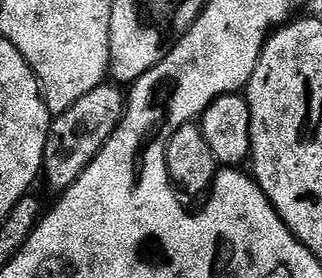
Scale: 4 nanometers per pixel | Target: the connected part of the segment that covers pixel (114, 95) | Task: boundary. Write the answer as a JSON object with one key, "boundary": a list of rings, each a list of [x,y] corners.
{"boundary":[[[105,82],[90,90],[90,94],[78,98],[70,110],[53,119],[52,125],[48,127],[42,169],[43,183],[48,183],[53,188],[53,193],[66,191],[80,177],[82,170],[86,170],[88,163],[102,151],[104,143],[120,125],[125,103],[125,93],[119,87]]]}

